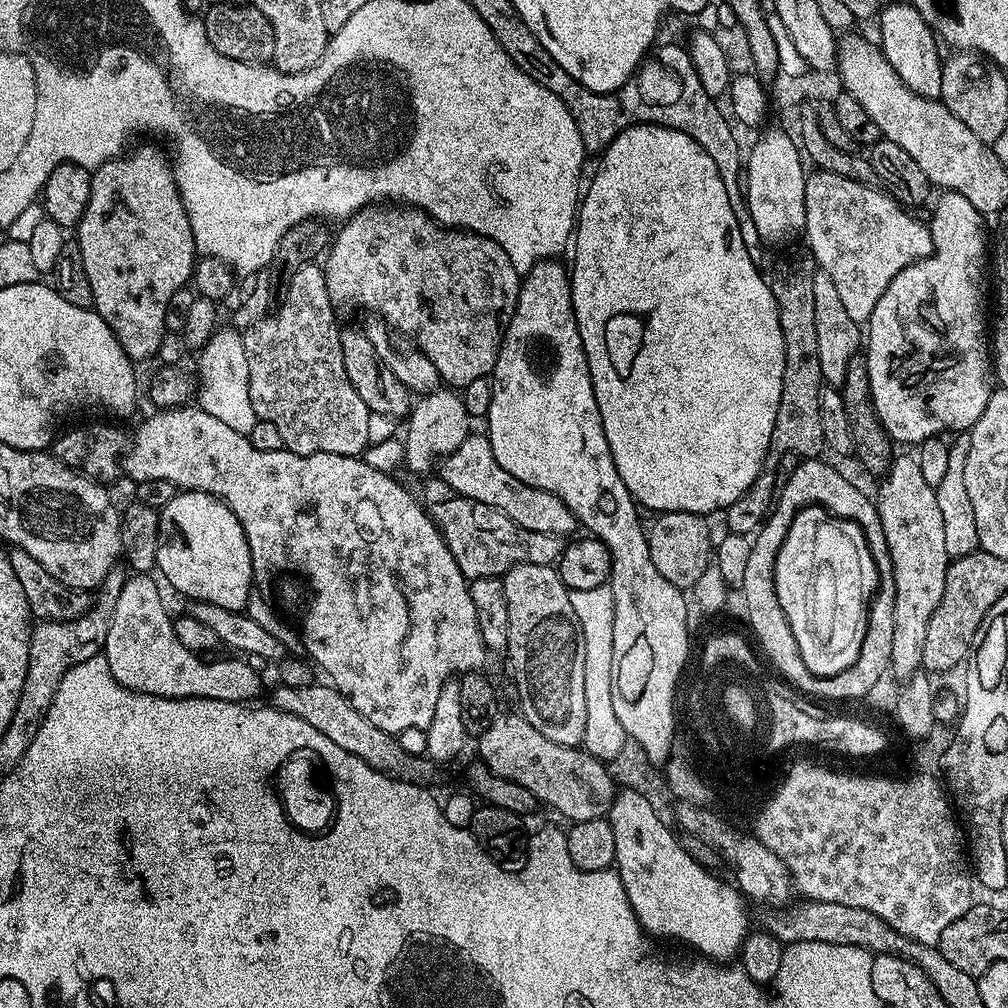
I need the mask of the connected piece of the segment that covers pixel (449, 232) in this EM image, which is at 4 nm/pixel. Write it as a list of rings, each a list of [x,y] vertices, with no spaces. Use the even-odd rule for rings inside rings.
[[[369,206],[349,216],[339,228],[340,233],[333,235],[322,260],[333,305],[357,304],[369,308],[392,331],[408,337],[420,348],[434,362],[441,381],[453,389],[463,390],[474,378],[491,377],[504,329],[518,302],[522,279],[498,242],[477,232],[446,228],[424,209],[411,206]]]

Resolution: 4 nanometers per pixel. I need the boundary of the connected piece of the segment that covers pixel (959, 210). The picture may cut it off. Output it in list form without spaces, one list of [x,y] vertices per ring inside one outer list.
[[[941,191],[939,195],[940,201],[937,202],[936,209],[932,212],[932,220],[930,219],[933,251],[926,258],[906,266],[906,270],[902,270],[896,275],[894,282],[890,282],[886,294],[882,294],[882,298],[878,298],[878,306],[874,306],[874,314],[870,314],[867,322],[866,355],[870,370],[872,401],[882,426],[888,431],[889,438],[897,445],[919,446],[924,440],[939,437],[941,433],[948,432],[951,428],[956,434],[972,429],[974,422],[978,422],[978,418],[982,418],[982,410],[986,410],[986,402],[992,397],[994,391],[994,372],[990,367],[989,360],[990,340],[987,335],[984,337],[984,251],[987,248],[989,251],[990,248],[990,240],[984,237],[985,217],[978,210],[974,210],[974,206],[970,206],[970,201],[962,198],[962,194]]]

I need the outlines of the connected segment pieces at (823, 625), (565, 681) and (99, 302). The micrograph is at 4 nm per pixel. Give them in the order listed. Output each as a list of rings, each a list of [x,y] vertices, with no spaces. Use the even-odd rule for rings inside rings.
[[[869,545],[858,550],[852,560],[776,560],[778,602],[786,622],[790,622],[790,630],[794,630],[802,662],[814,675],[836,676],[854,666],[862,650],[862,638],[866,638],[868,606],[879,582]],[[838,598],[844,598],[844,620],[836,620]],[[854,632],[860,632],[861,638]]]
[[[515,564],[504,573],[506,611],[510,617],[506,659],[512,667],[512,680],[520,695],[519,715],[538,734],[567,748],[583,745],[586,734],[586,646],[582,642],[582,626],[574,606],[570,606],[570,590],[562,582],[559,571],[550,564]]]
[[[152,144],[134,148],[127,154],[108,160],[91,173],[90,198],[80,223],[74,229],[74,242],[82,254],[86,278],[90,278],[92,308],[104,319],[106,326],[114,330],[128,357],[140,362],[150,359],[166,337],[164,323],[170,298],[174,298],[176,291],[191,281],[198,253],[194,232],[190,230],[190,218],[180,197],[176,173],[169,157],[167,160],[163,150]]]

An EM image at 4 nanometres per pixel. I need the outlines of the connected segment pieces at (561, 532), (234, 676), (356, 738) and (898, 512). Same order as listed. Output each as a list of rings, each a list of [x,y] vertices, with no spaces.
[[[469,434],[462,442],[462,446],[458,446],[451,454],[439,461],[438,472],[439,468],[441,478],[452,487],[449,489],[455,495],[474,498],[474,502],[494,506],[526,530],[561,538],[571,537],[575,533],[572,531],[577,531],[577,518],[568,509],[566,502],[562,502],[562,498],[554,498],[554,494],[546,490],[526,486],[526,482],[518,482],[514,474],[506,474],[506,470],[498,466],[498,458],[494,458],[494,450],[490,446],[487,435]]]
[[[132,574],[125,579],[122,586],[122,594],[118,594],[118,598],[114,602],[114,614],[110,618],[110,631],[106,633],[106,642],[104,643],[103,656],[110,666],[110,674],[114,674],[114,678],[122,685],[123,688],[134,690],[135,692],[145,692],[151,696],[165,696],[171,700],[181,700],[182,698],[206,698],[207,700],[221,700],[222,702],[234,702],[242,704],[252,702],[256,695],[260,692],[261,673],[255,672],[247,665],[244,658],[232,658],[236,660],[212,660],[216,658],[205,658],[203,655],[186,650],[186,646],[182,646],[182,642],[178,642],[178,634],[174,634],[174,620],[164,609],[164,600],[160,597],[160,588],[152,581],[153,577],[148,574]]]
[[[313,682],[306,686],[280,684],[272,692],[271,707],[286,714],[294,714],[294,718],[302,718],[302,722],[310,722],[310,726],[314,726],[318,734],[326,734],[326,738],[330,738],[334,746],[342,746],[342,750],[362,758],[371,768],[384,773],[385,776],[411,784],[432,786],[441,772],[435,760],[429,760],[427,755],[406,754],[406,750],[402,750],[399,739],[393,733],[378,730],[378,726],[374,726],[374,722],[368,721],[367,718],[362,718],[362,714],[358,714],[358,710],[354,710],[354,706],[350,706],[348,699],[332,687],[331,683],[323,683]]]
[[[897,455],[879,484],[874,499],[882,531],[886,533],[886,546],[890,546],[890,562],[894,562],[894,639],[890,649],[890,672],[897,676],[897,681],[903,682],[921,671],[926,630],[934,610],[938,610],[938,602],[942,602],[942,590],[946,590],[950,557],[946,554],[936,489],[922,478],[917,457]]]

